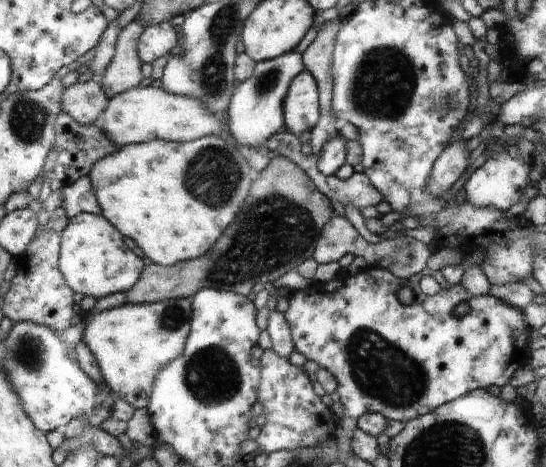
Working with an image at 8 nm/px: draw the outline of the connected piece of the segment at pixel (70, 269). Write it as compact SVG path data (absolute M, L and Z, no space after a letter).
M81 213L71 217L68 225L61 231L61 244L59 253L59 270L64 276L66 285L74 293L90 295L100 299L112 296L116 292L127 292L134 284L136 279L140 279L144 263L140 257L136 257L122 241L122 235L102 214L94 215L91 213Z

